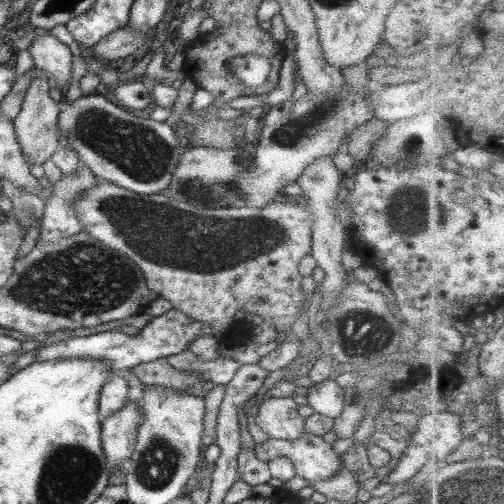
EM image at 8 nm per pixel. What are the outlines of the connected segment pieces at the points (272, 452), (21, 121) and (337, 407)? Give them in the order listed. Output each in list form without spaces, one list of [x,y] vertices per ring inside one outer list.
[[[305,431],[292,441],[272,440],[256,445],[252,452],[265,464],[270,459],[286,457],[292,463],[294,473],[304,478],[309,486],[331,477],[341,466],[340,458],[331,445],[322,437]]]
[[[38,77],[31,78],[29,87],[25,90],[23,103],[20,112],[13,118],[14,133],[24,159],[33,166],[33,164],[43,164],[49,159],[51,154],[58,148],[57,139],[60,136],[57,128],[57,117],[61,110],[60,103],[55,103],[47,93],[49,90],[47,80]]]
[[[325,380],[320,384],[313,384],[305,394],[307,405],[313,412],[334,419],[343,410],[343,389],[337,386],[334,380]]]

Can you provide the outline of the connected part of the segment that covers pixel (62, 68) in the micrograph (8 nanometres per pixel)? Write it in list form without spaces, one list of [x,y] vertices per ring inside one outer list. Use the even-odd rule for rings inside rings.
[[[49,34],[37,36],[28,47],[33,66],[56,80],[57,88],[71,81],[71,52],[67,45]]]

